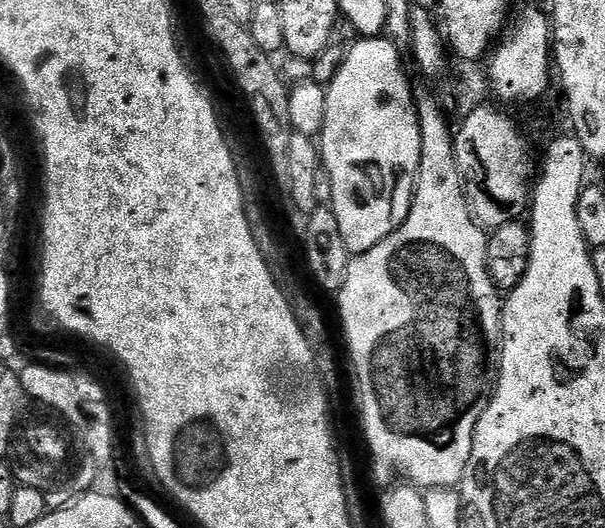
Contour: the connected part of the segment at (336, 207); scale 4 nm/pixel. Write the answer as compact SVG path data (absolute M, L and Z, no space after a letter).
M382 36L356 42L351 50L346 50L343 65L326 86L325 123L321 134L321 165L333 181L329 208L337 215L341 239L345 239L345 247L353 255L377 247L377 243L405 223L421 163L421 127L415 110L417 93L411 90L411 81L403 70L400 49Z

